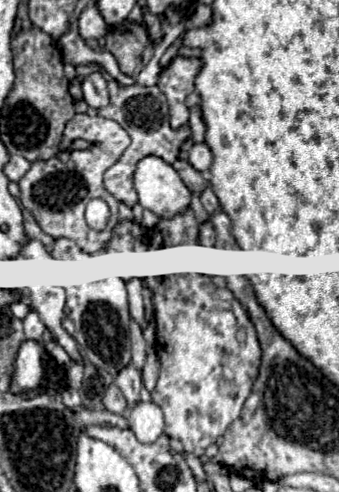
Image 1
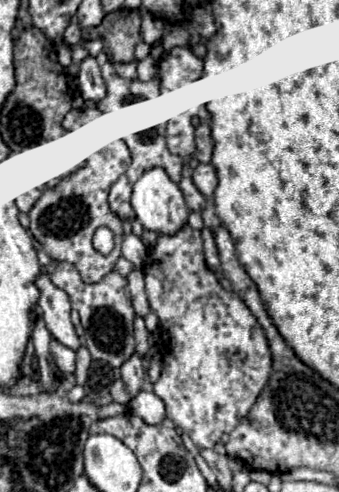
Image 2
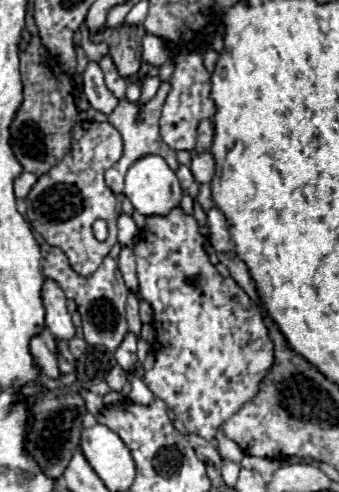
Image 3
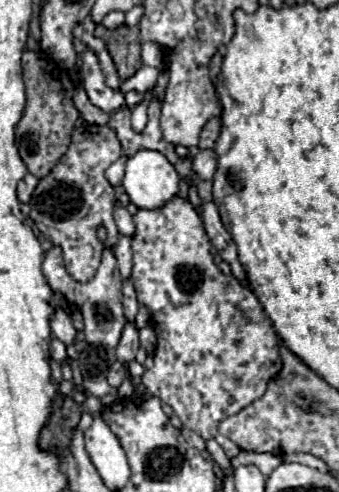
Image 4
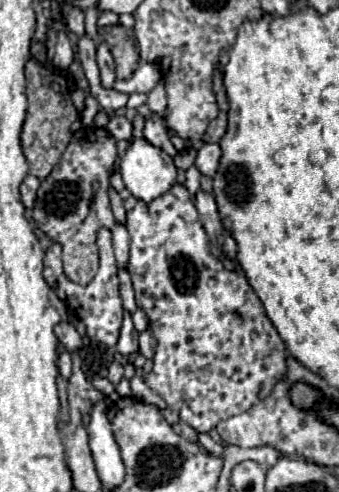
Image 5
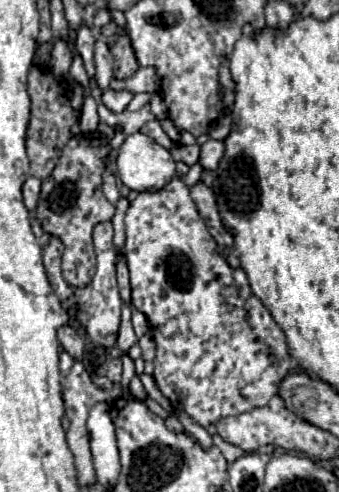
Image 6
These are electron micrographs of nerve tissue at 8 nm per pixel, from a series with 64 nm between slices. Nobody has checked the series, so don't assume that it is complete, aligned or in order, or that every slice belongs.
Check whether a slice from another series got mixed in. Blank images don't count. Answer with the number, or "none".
none

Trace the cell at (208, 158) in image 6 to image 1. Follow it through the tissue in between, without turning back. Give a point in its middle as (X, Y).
(201, 157)

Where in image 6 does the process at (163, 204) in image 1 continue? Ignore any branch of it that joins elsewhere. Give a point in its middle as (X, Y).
(145, 167)

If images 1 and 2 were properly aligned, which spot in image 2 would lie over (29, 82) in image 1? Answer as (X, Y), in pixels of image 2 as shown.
(26, 78)

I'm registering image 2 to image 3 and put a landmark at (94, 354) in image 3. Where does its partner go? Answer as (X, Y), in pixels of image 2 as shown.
(99, 366)

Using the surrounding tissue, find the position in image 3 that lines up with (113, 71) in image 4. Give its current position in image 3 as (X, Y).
(113, 71)

